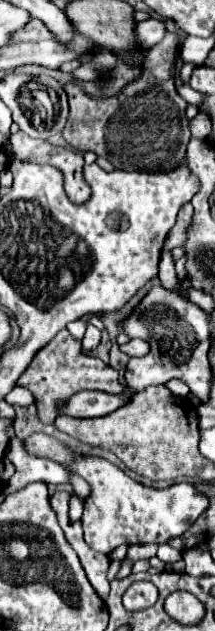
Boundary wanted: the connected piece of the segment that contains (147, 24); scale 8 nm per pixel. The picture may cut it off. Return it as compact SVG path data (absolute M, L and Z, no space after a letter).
M146 19L146 21L138 21L134 25L134 35L136 35L136 43L140 51L150 49L152 45L160 43L164 37L164 25L158 19Z

